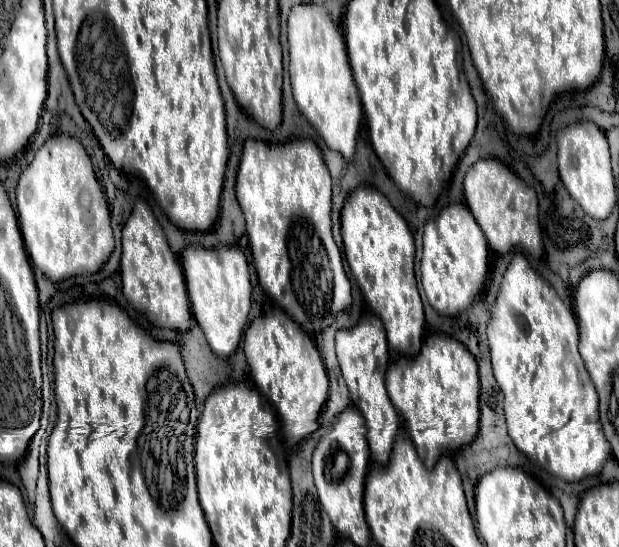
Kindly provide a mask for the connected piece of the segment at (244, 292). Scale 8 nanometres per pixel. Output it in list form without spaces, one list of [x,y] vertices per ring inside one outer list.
[[[191,246],[185,248],[181,260],[193,316],[199,328],[205,332],[211,350],[217,356],[227,358],[237,350],[245,330],[247,314],[251,310],[251,282],[249,282],[247,258],[239,246],[215,248],[215,250],[203,250]]]

